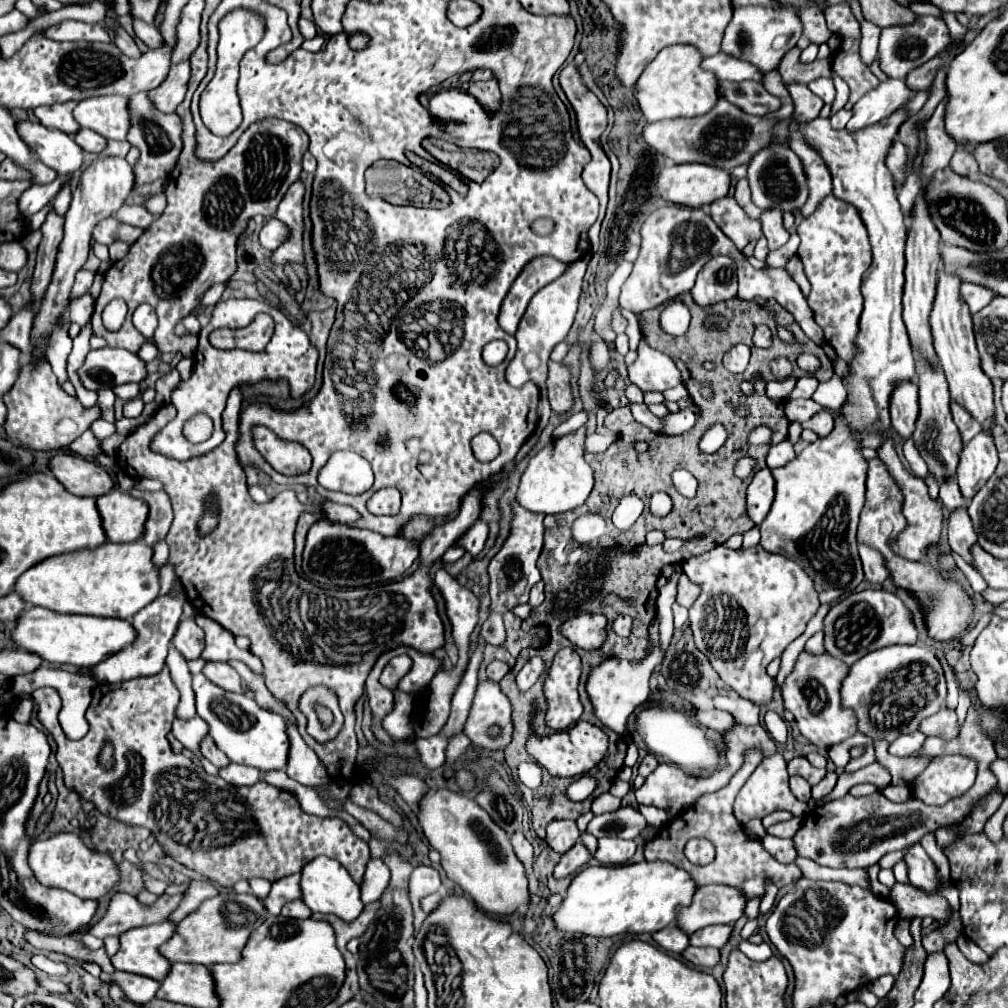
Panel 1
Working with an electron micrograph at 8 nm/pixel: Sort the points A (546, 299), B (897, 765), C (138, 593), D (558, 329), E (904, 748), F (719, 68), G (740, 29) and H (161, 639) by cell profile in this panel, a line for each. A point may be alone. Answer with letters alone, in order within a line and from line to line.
A D
B
C
E
F
G
H

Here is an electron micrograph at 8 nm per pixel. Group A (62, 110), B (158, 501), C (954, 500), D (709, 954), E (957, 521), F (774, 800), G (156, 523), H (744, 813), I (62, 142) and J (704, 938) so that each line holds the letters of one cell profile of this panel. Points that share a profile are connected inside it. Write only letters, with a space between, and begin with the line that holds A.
A
B G
C
D
E
F H
I
J

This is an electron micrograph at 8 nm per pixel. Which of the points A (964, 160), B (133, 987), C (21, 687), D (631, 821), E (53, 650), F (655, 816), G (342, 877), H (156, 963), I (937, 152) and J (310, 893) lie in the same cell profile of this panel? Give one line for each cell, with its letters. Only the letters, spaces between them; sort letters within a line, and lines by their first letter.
A
B
C
D
E
F
G J
H
I

